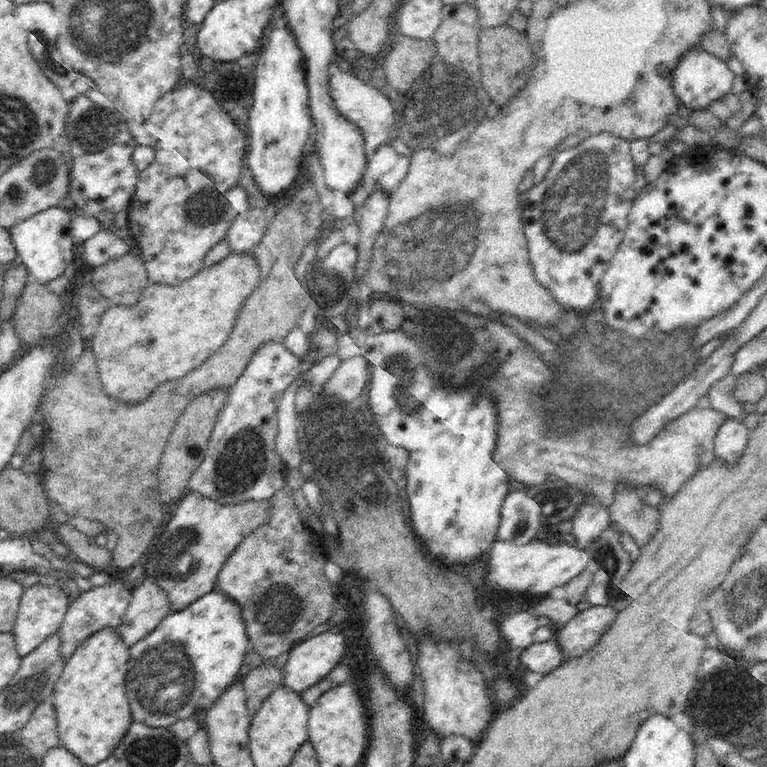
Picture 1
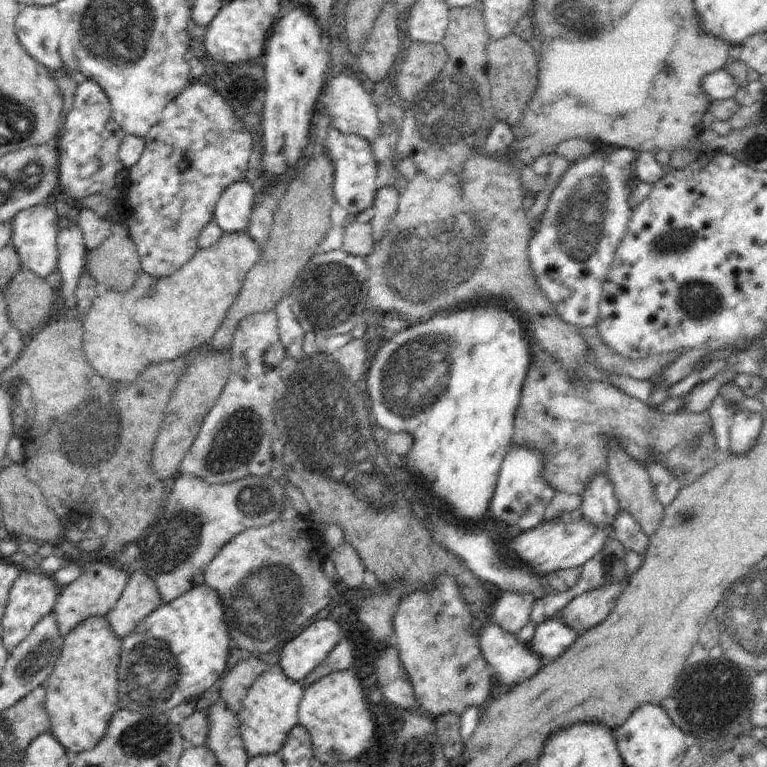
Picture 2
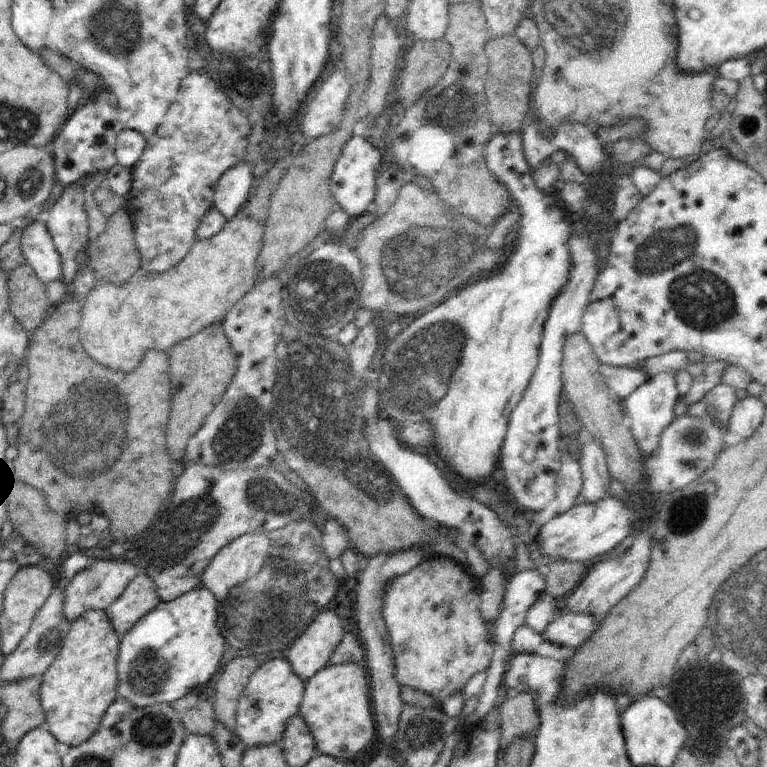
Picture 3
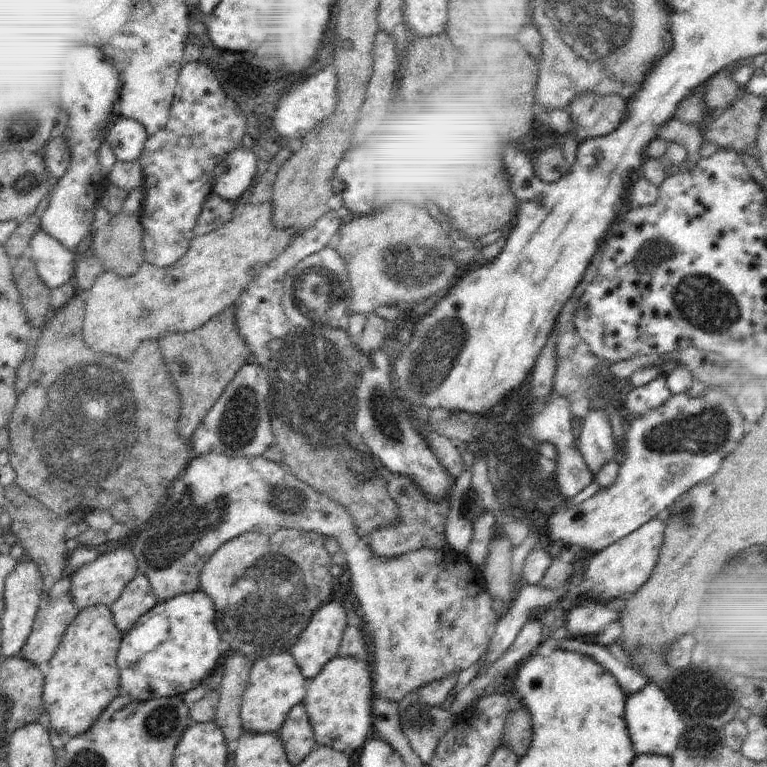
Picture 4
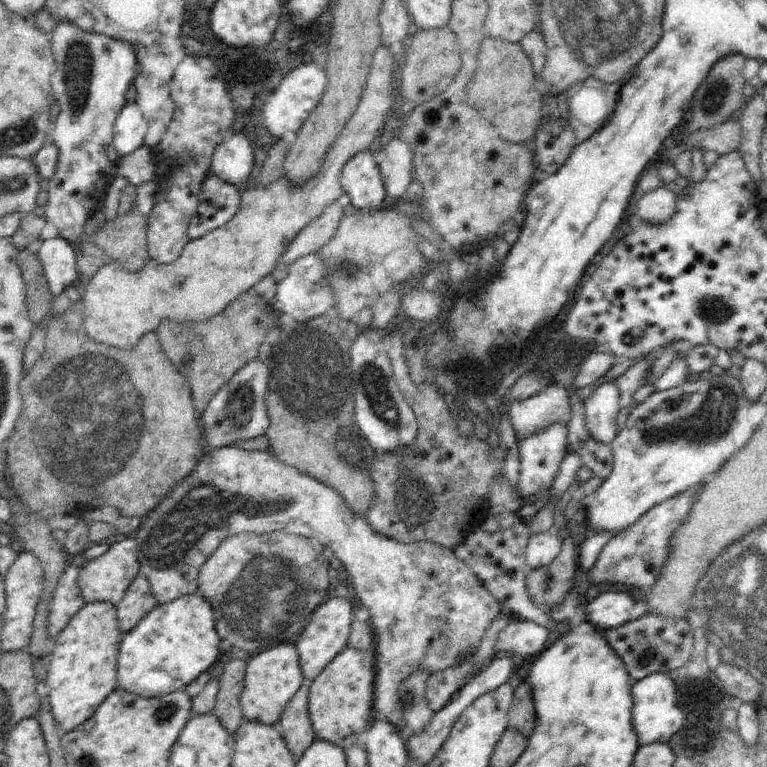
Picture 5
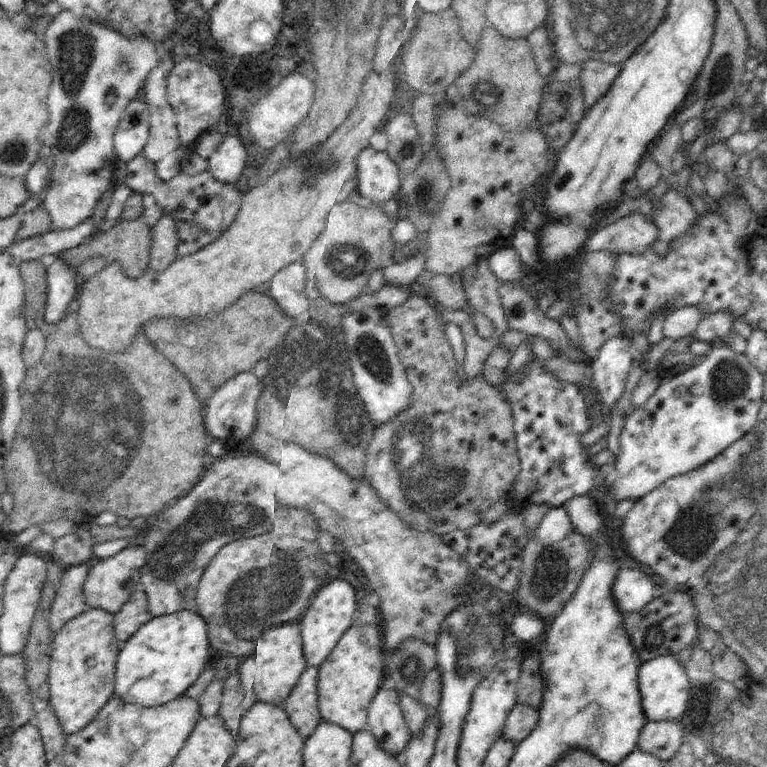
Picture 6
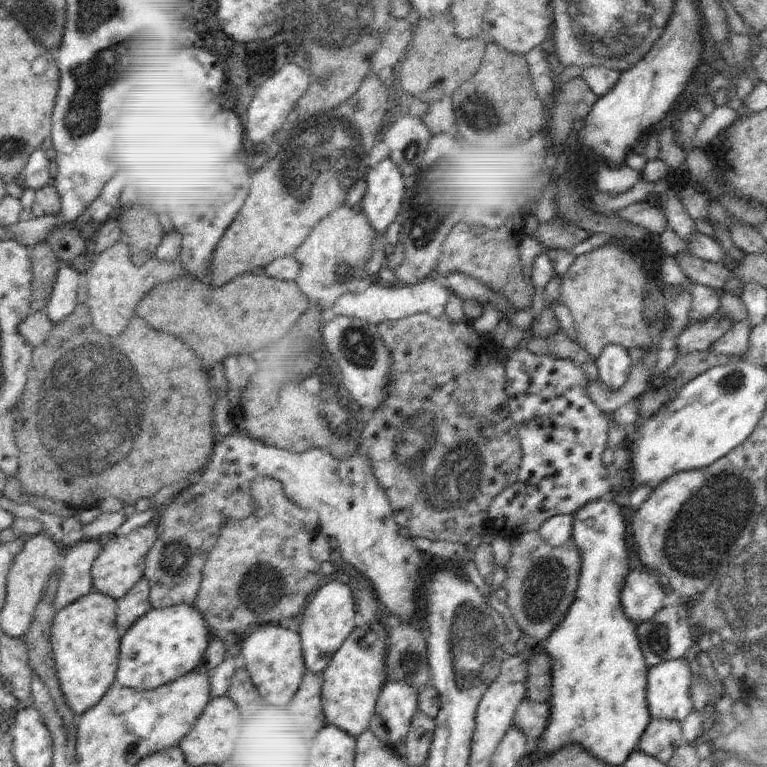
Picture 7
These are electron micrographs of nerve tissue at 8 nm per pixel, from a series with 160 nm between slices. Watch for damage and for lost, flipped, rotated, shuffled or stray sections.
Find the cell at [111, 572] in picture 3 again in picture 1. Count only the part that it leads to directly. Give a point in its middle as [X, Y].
[104, 607]

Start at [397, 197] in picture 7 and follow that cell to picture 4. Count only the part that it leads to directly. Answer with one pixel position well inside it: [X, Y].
[356, 178]

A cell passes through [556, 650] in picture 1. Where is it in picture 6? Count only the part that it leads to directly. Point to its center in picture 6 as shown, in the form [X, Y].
[633, 591]

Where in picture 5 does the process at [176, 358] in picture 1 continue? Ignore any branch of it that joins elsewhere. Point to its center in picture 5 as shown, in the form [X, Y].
[121, 307]

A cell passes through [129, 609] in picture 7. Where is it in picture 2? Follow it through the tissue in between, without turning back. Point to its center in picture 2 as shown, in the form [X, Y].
[141, 598]

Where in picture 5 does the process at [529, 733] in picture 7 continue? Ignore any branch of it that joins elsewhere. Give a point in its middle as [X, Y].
[511, 746]

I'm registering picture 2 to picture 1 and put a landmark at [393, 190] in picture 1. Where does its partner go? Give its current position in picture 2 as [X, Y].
[402, 198]

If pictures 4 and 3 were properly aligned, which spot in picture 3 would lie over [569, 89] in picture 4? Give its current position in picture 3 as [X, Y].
[569, 89]

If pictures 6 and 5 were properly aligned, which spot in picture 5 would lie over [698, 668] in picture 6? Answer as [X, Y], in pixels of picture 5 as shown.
[695, 679]

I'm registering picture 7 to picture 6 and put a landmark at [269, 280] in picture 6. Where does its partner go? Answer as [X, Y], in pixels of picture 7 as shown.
[272, 269]

